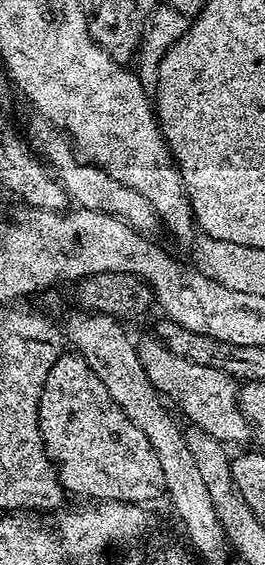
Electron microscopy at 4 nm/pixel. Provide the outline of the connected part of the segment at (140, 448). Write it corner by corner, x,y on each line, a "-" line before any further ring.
62,353
51,365
43,385
37,416
41,441
53,466
57,468
57,477
66,492
74,491
77,495
86,495
89,501
108,501
110,503
136,503
149,505
152,499
165,495
163,469
159,466
159,457
151,449
151,441
131,422
115,405
113,398
91,366
78,353

